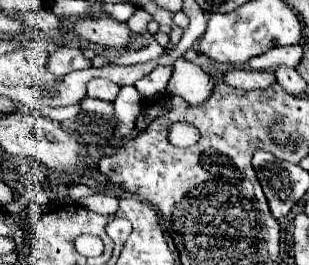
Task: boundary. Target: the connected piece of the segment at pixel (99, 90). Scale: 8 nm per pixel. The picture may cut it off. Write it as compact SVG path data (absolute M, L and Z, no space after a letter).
M92 79L88 83L88 95L102 99L102 101L114 101L118 91L120 91L120 87L108 79Z

